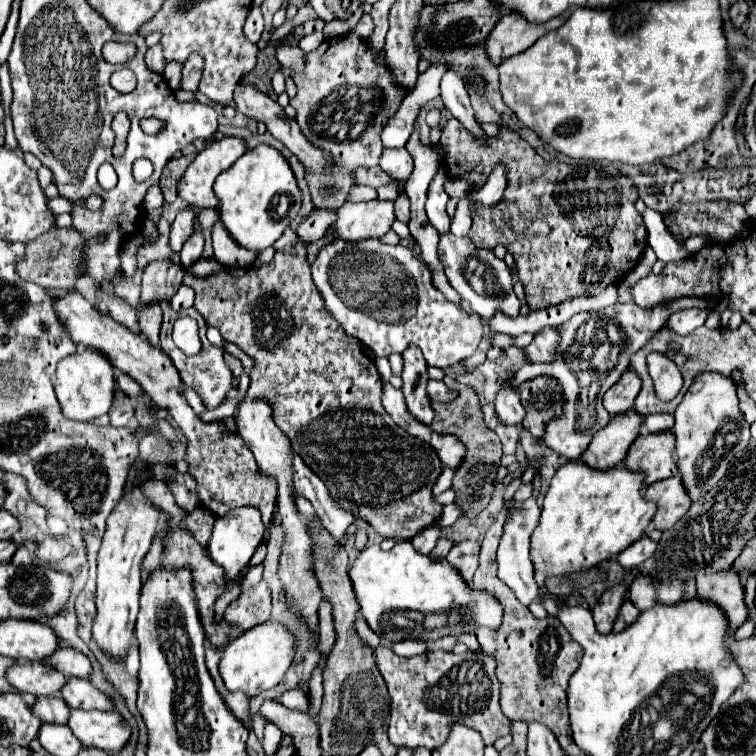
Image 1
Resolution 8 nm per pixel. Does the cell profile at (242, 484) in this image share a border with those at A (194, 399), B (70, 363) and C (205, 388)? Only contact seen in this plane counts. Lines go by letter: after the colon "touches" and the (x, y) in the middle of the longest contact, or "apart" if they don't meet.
A: touches (188, 403)
B: touches (102, 353)
C: touches (173, 365)

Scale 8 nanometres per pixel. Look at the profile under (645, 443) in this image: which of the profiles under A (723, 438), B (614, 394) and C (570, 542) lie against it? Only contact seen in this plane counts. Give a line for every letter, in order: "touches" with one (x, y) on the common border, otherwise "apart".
A: touches (674, 452)
B: apart
C: touches (639, 470)

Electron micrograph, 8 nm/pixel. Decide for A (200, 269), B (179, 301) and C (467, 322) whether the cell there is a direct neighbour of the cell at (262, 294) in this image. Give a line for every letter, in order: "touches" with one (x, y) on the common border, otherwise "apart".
A: touches (205, 275)
B: touches (193, 290)
C: touches (327, 311)

